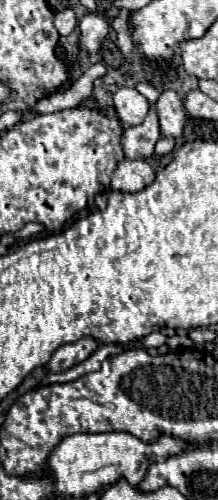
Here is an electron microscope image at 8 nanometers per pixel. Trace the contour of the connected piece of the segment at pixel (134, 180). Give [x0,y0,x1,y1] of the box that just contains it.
[110,159,156,193]

